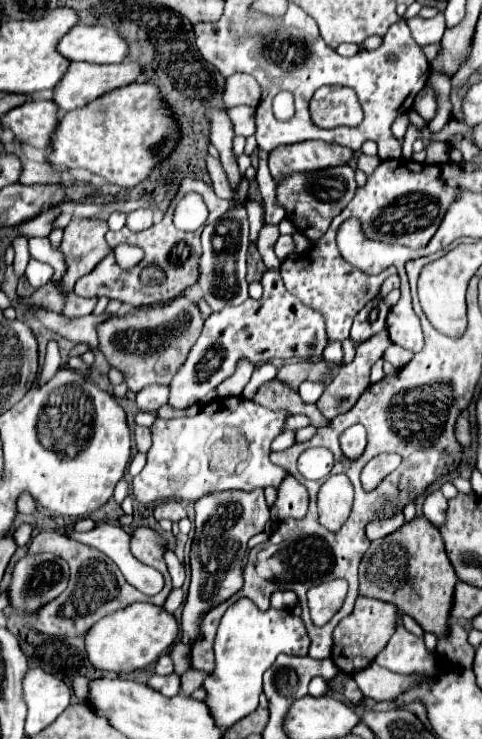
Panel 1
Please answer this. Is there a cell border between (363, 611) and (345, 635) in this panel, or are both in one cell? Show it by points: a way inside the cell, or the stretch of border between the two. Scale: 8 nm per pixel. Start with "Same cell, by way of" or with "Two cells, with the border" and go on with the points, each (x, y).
Same cell, by way of (363, 629)

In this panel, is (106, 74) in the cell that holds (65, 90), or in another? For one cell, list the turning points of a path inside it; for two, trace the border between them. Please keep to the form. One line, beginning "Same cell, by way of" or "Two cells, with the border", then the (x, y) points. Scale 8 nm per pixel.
Same cell, by way of (85, 72)

